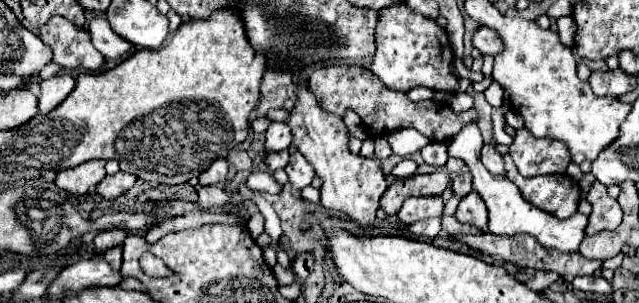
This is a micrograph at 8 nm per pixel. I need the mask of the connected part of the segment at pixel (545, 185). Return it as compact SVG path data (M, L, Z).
M505 155L507 177L519 187L523 199L533 203L535 207L557 215L559 219L567 219L577 213L577 205L581 199L579 183L569 175L539 175L525 179L519 175L511 155Z

